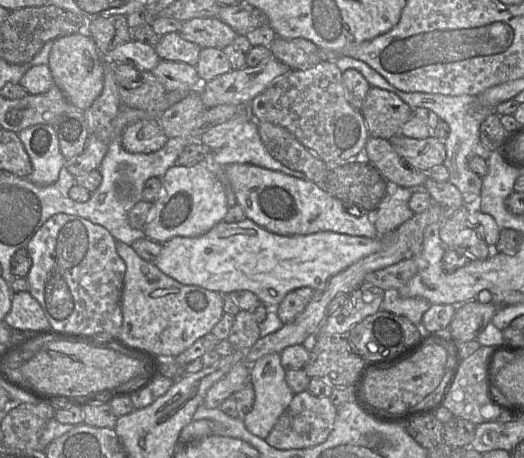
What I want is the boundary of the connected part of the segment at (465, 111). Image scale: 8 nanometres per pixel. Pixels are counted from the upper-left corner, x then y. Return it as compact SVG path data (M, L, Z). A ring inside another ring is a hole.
M342 56L336 59L335 64L341 72L346 71L347 69L357 70L365 77L371 87L378 87L396 94L408 104L411 109L427 108L449 125L449 135L443 141L446 149L446 158L443 165L449 172L448 181L460 191L464 204L477 203L477 208L479 210L482 178L469 168L468 163L473 156L479 156L486 161L488 160L490 151L488 151L480 141L480 125L489 114L495 111L478 107L477 96L473 95L449 96L422 92L403 92L392 86L382 75L372 69L368 64L358 59Z

